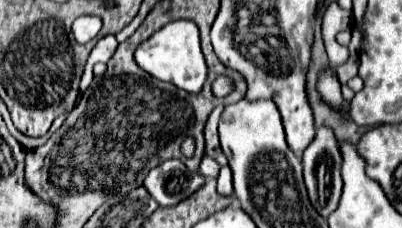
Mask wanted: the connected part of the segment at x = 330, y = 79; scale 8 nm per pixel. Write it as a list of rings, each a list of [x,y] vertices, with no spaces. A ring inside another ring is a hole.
[[[328,69],[328,71],[324,71],[324,73],[320,75],[318,91],[322,93],[322,99],[324,99],[326,103],[330,103],[334,109],[338,109],[338,111],[346,109],[344,99],[342,99],[342,93],[340,93],[340,83],[338,83],[336,73],[334,73],[332,69]]]

